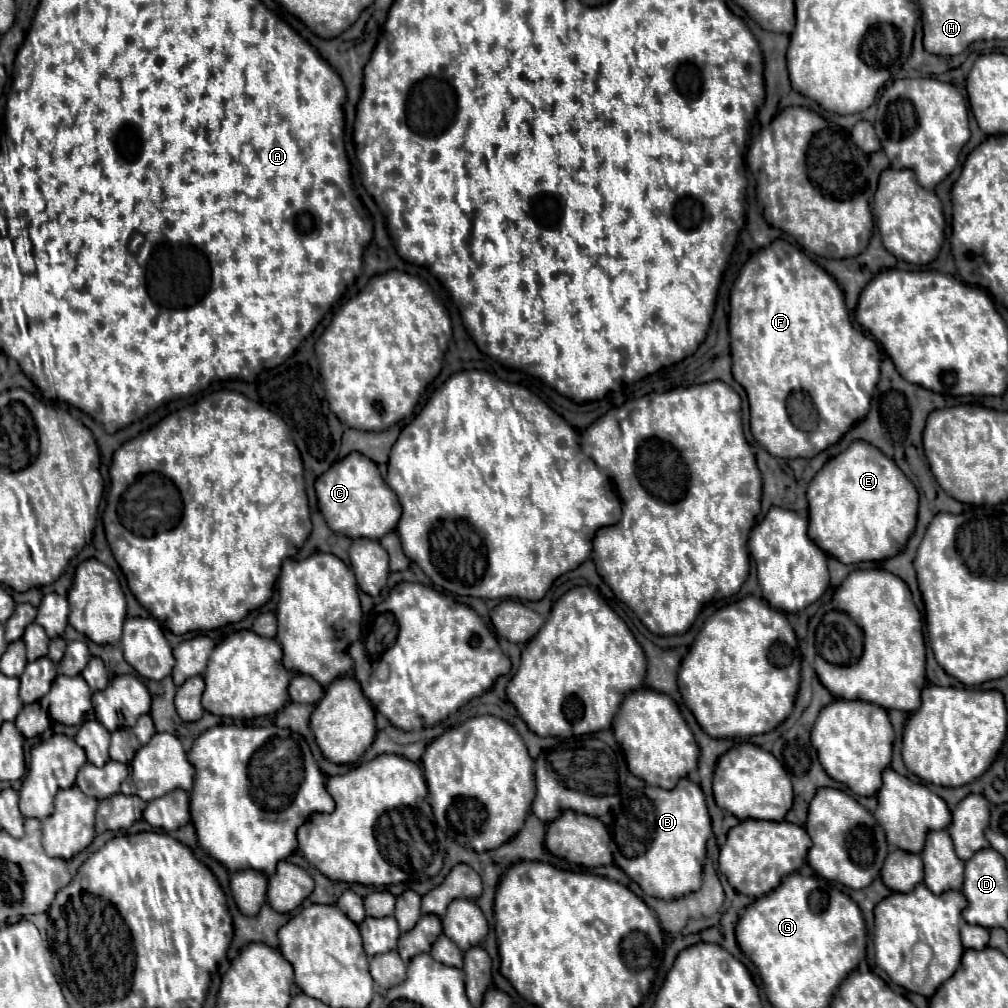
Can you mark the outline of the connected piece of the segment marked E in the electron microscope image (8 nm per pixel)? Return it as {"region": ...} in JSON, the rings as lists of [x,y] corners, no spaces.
{"region":[[[852,442],[850,448],[836,458],[828,460],[824,468],[812,478],[808,486],[808,504],[810,504],[810,540],[814,540],[826,554],[834,556],[842,564],[866,562],[866,560],[886,560],[896,556],[908,542],[918,512],[918,490],[902,474],[902,470],[884,456],[876,446],[868,442]]]}

